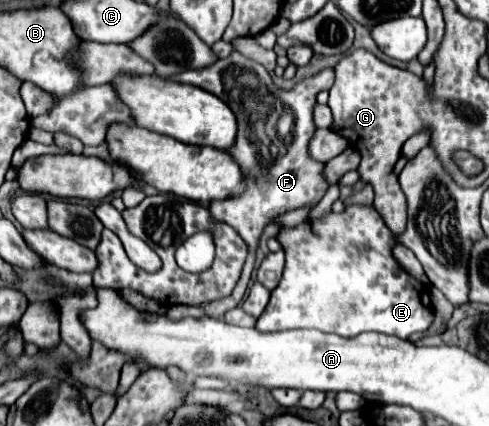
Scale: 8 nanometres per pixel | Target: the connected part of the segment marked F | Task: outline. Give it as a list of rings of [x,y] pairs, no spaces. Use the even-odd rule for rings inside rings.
[[[236,48],[232,54],[224,60],[216,60],[214,64],[200,68],[200,70],[186,70],[182,74],[174,74],[172,80],[182,82],[182,84],[192,84],[198,86],[206,92],[216,94],[220,100],[224,100],[236,118],[240,120],[240,136],[236,138],[238,144],[236,148],[228,150],[232,156],[236,156],[236,162],[248,170],[248,178],[252,178],[252,186],[248,186],[248,194],[242,194],[240,198],[230,198],[228,202],[212,202],[210,204],[210,214],[214,214],[216,220],[230,224],[232,228],[238,230],[238,234],[244,238],[244,242],[250,246],[250,256],[248,262],[244,264],[242,276],[230,296],[224,300],[214,300],[208,302],[208,316],[220,316],[230,308],[236,308],[250,282],[250,274],[254,268],[254,250],[258,246],[258,238],[262,234],[262,228],[272,222],[272,218],[286,214],[296,208],[304,206],[316,206],[322,196],[328,190],[328,180],[324,178],[324,164],[316,162],[310,156],[308,144],[316,132],[314,124],[314,106],[316,106],[316,94],[322,90],[330,90],[334,84],[334,68],[324,68],[322,72],[304,78],[296,82],[290,90],[282,90],[280,86],[274,84],[272,76],[266,72],[266,68],[260,62],[254,62],[246,56],[242,56]],[[254,72],[254,76],[250,76]],[[270,96],[276,100],[276,108],[280,106],[284,112],[290,110],[294,116],[294,126],[292,126],[292,138],[284,140],[278,136],[272,136],[274,132],[274,116],[270,112]]]

